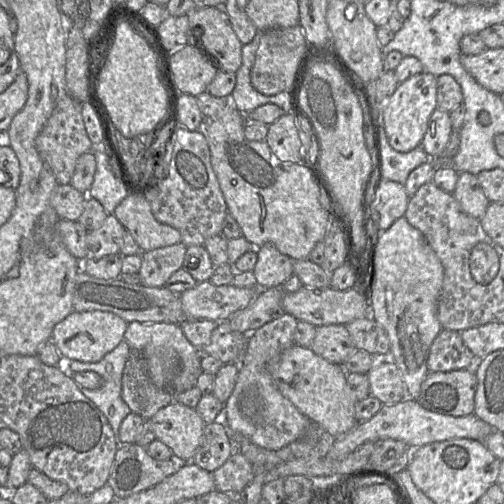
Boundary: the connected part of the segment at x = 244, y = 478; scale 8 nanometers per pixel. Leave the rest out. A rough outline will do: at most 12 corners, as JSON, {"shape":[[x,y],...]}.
{"shape":[[239,451],[214,472],[215,490],[238,495],[254,478]]}

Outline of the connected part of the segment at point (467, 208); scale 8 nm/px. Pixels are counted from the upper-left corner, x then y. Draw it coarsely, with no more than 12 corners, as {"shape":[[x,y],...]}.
{"shape":[[460,172],[453,196],[481,219],[490,201],[477,176]]}

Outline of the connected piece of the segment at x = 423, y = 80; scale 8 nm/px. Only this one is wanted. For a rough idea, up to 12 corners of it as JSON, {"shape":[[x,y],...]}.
{"shape":[[437,77],[398,84],[381,111],[393,149],[421,144],[437,108]]}

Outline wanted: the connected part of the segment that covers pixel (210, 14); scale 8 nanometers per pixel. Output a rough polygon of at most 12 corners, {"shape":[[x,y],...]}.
{"shape":[[223,7],[187,15],[187,44],[236,73],[243,45]]}

